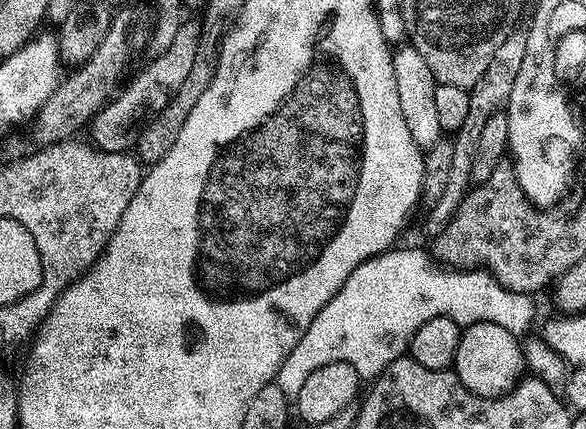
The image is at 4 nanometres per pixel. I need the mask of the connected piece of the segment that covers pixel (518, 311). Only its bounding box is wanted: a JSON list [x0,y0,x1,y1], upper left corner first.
[278,247,535,401]

